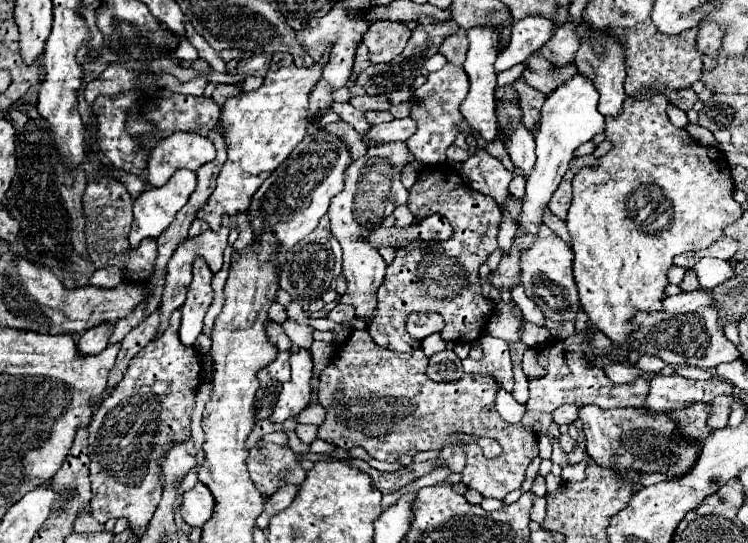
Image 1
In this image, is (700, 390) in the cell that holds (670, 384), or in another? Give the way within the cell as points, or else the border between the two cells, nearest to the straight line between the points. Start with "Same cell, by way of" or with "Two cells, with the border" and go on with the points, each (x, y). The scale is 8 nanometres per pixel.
Same cell, by way of (679, 382)

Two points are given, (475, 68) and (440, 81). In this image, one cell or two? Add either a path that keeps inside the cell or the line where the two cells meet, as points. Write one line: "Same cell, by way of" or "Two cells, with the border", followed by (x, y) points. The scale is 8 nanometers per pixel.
Two cells, with the border (463, 66), (469, 79), (468, 94), (460, 105), (460, 113), (463, 119)

